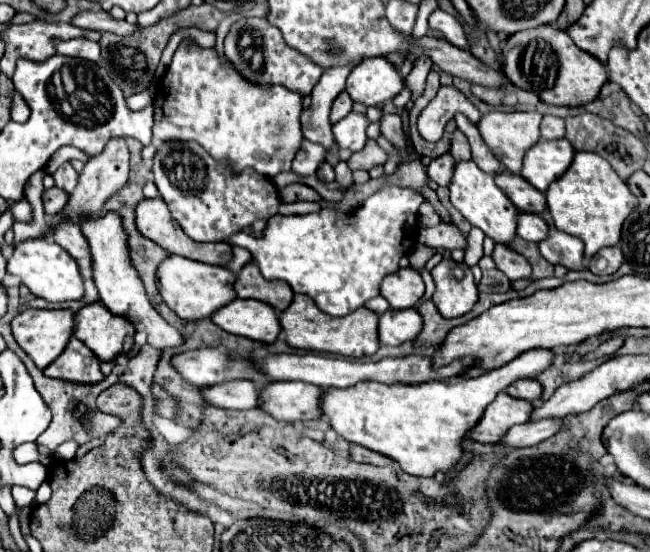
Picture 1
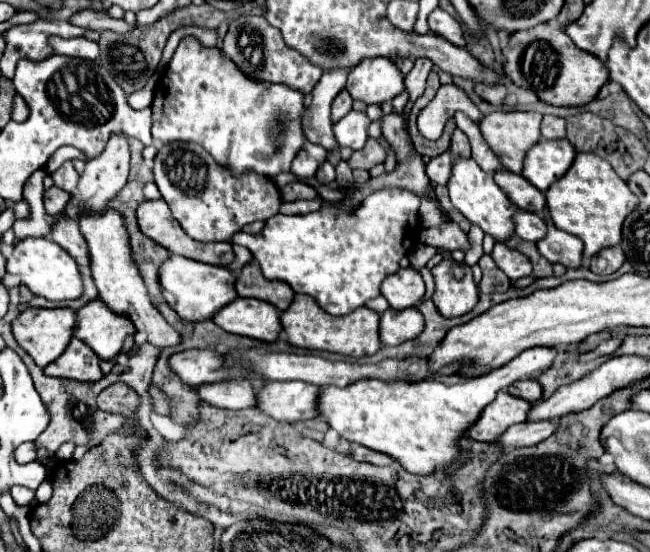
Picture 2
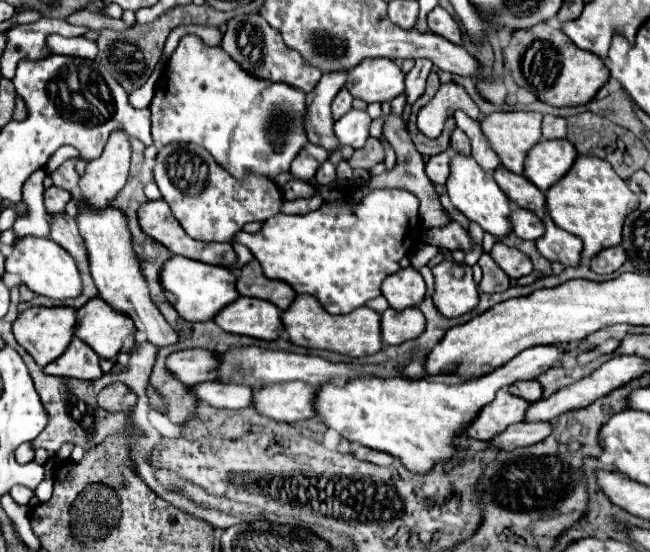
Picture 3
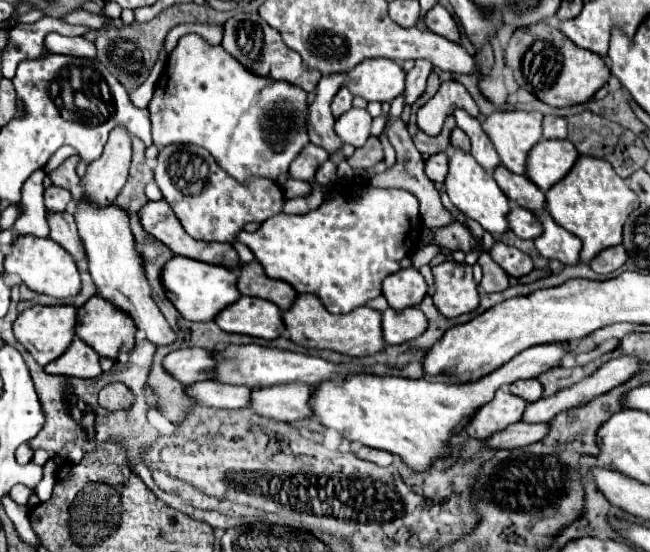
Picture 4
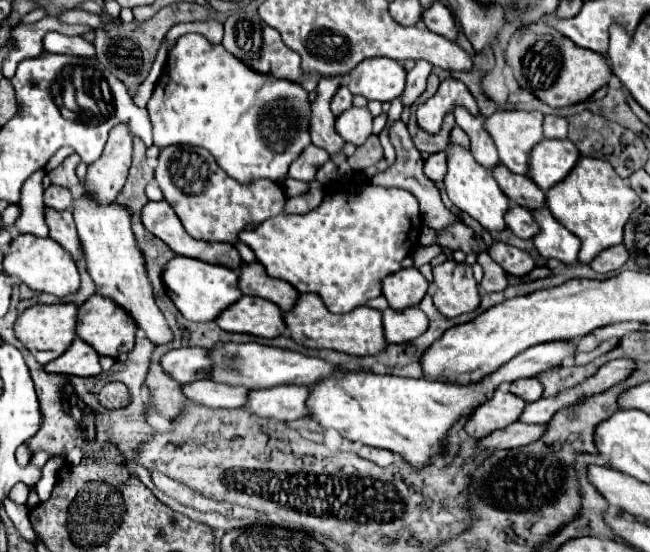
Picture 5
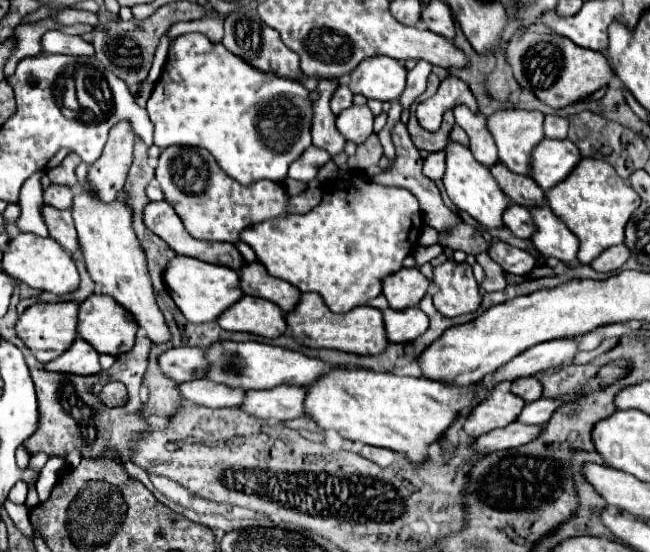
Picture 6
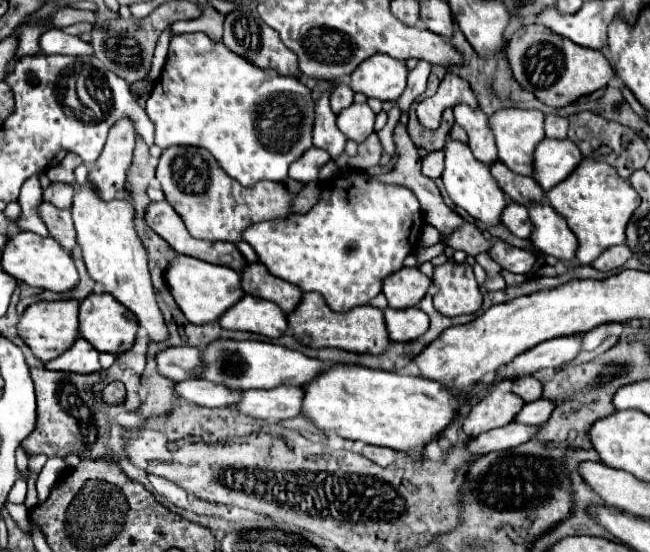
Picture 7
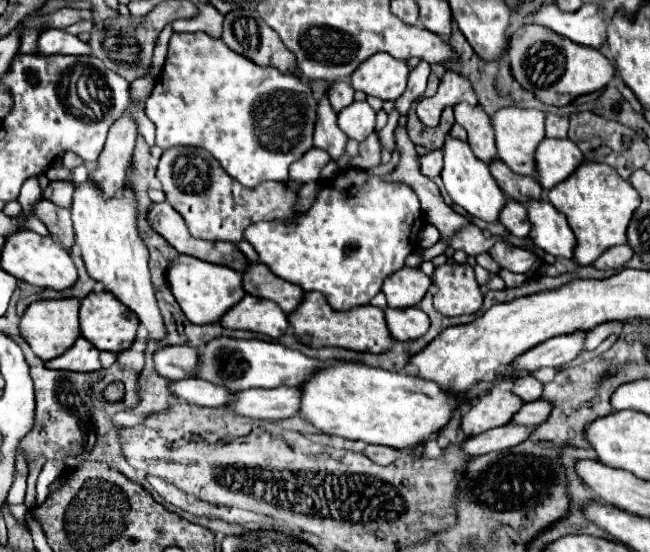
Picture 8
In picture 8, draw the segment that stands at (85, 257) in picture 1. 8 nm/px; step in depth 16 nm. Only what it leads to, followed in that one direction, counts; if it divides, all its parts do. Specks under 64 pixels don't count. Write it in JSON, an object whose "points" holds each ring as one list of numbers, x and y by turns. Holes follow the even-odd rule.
{"points":[[40,200,36,204,36,214,46,224,50,234,62,240,66,250,74,248,74,228,72,228,72,220,70,220,70,210,68,208,56,208,52,202]]}

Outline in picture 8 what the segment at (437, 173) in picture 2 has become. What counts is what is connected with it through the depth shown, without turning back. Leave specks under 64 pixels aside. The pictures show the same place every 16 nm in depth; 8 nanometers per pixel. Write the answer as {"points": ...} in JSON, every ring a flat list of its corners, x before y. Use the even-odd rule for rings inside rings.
{"points":[[434,150,432,154,420,156,420,168,422,168,422,174,428,176,428,178,440,176,440,172,442,172,442,168,444,168,442,158,444,158,442,150]]}

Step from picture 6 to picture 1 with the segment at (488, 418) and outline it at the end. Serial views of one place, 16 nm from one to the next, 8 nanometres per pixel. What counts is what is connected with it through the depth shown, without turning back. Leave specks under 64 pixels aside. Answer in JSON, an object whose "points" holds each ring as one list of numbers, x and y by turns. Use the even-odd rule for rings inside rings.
{"points":[[500,392,494,402,488,404,480,424,470,432,470,438,480,444,500,444,512,426,530,420,532,408,532,402,516,400,506,392]]}

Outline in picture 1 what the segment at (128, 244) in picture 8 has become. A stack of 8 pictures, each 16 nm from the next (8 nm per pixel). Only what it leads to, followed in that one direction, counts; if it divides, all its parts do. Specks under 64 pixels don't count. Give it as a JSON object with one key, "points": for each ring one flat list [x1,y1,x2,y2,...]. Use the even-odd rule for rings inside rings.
{"points":[[106,214,104,218,88,218,82,220,82,232,90,244,92,260,94,260,94,282,100,292,102,304,114,314,122,316,132,322,132,326,138,332,146,332,148,344,160,352,184,344,182,334,172,328,150,304,144,284,140,284,140,276,136,276,136,270,132,268,132,262,128,260,128,244,124,236,124,228,120,224,120,218,116,214]]}

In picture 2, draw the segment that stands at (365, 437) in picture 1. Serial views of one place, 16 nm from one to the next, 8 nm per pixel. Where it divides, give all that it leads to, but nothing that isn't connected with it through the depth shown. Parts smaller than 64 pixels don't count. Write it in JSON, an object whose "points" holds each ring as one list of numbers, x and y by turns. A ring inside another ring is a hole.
{"points":[[530,348,488,374,476,378,456,378,446,384,442,380,430,382,380,382,360,380,346,388,324,386,318,398,320,418,334,428,348,442,362,444,370,450,388,454,398,460,406,472,416,476,446,470,460,456,458,440,476,424,480,412,496,394,516,380,538,378,550,368,558,352,554,348]]}

